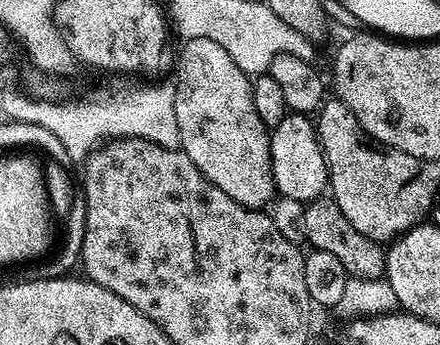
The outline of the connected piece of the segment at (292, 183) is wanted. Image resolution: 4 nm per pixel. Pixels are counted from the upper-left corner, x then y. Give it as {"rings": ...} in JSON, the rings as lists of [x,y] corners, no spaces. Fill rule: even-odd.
{"rings":[[[288,114],[279,125],[270,129],[271,169],[275,191],[287,200],[310,202],[320,199],[328,191],[327,157],[319,144],[315,125],[306,115]]]}

